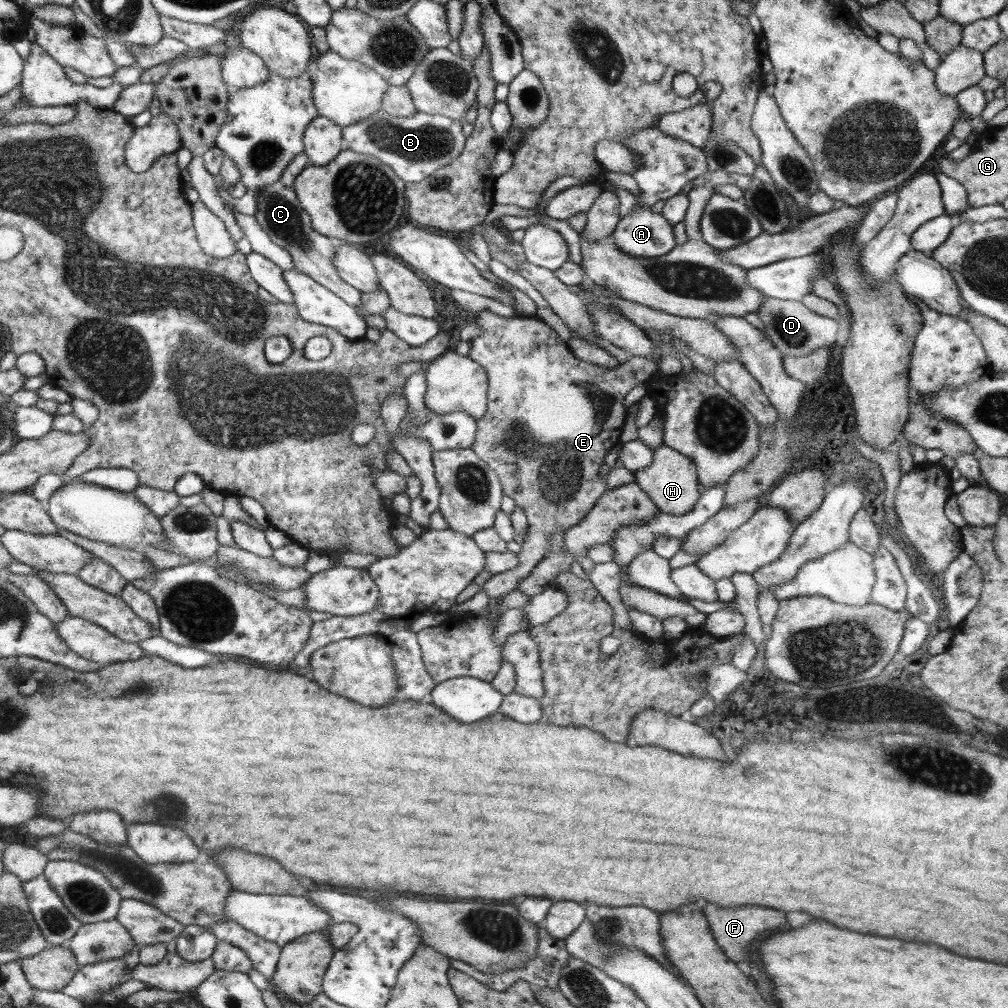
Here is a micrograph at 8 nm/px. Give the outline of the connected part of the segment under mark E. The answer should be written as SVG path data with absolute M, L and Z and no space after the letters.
M482 310L476 323L484 332L474 338L468 356L486 371L488 381L487 411L477 420L477 433L471 449L498 475L503 494L515 500L526 515L527 532L516 568L492 575L482 586L490 600L506 595L527 577L548 553L549 538L557 530L578 524L607 490L607 479L600 476L608 452L619 444L627 412L624 397L635 387L646 383L657 372L661 345L671 343L672 331L660 333L661 342L654 344L650 357L632 356L614 370L604 370L592 362L580 360L568 349L560 336L537 316L503 317Z

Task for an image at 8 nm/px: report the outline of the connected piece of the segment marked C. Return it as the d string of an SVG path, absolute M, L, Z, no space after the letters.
M277 180L259 188L257 199L259 202L257 202L256 220L274 244L278 244L292 255L295 269L312 277L312 280L336 293L336 296L339 296L344 302L359 310L362 304L362 292L344 282L333 263L336 242L313 228L310 215L301 207L295 190L292 187L284 186Z

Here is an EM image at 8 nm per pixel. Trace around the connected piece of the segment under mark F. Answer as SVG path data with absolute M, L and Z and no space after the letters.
M706 904L704 906L704 916L708 918L710 932L714 936L716 944L724 951L724 954L735 963L738 960L748 960L750 958L750 946L760 940L762 936L772 934L774 930L780 930L786 926L786 914L764 908L764 906L736 906L736 908L720 908L716 904Z

